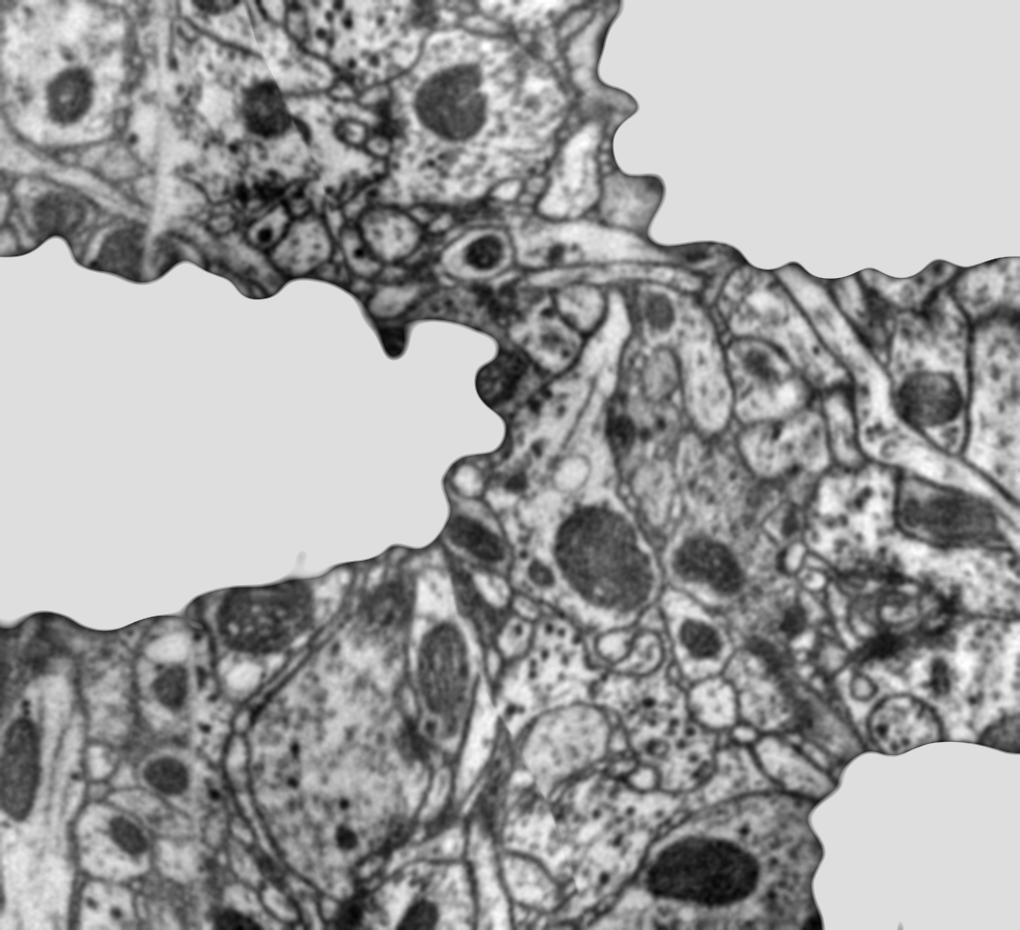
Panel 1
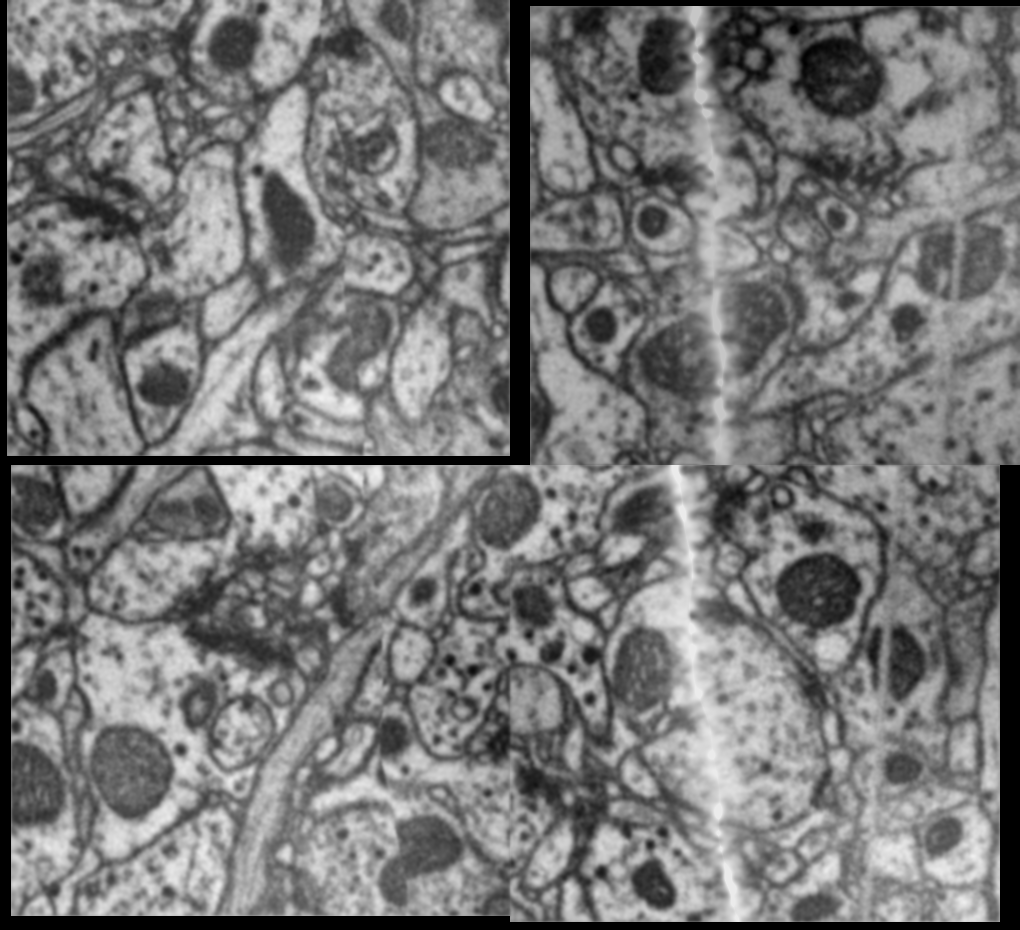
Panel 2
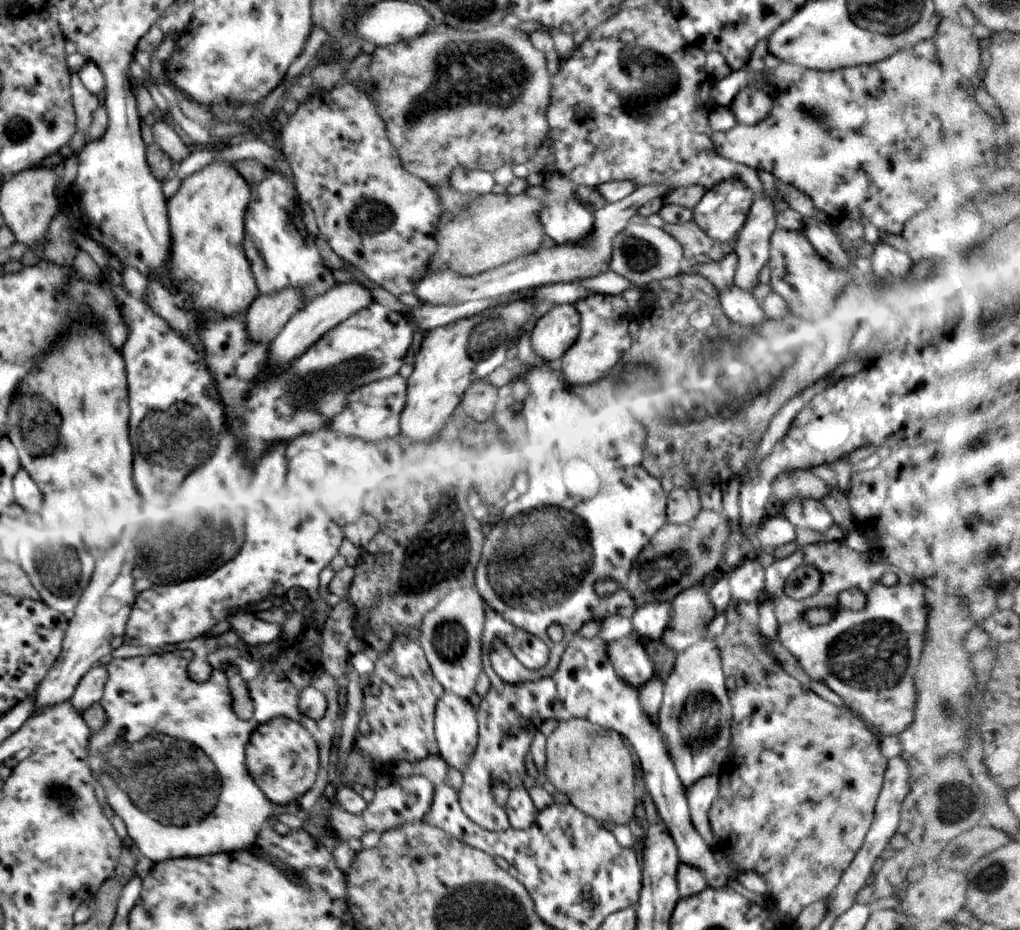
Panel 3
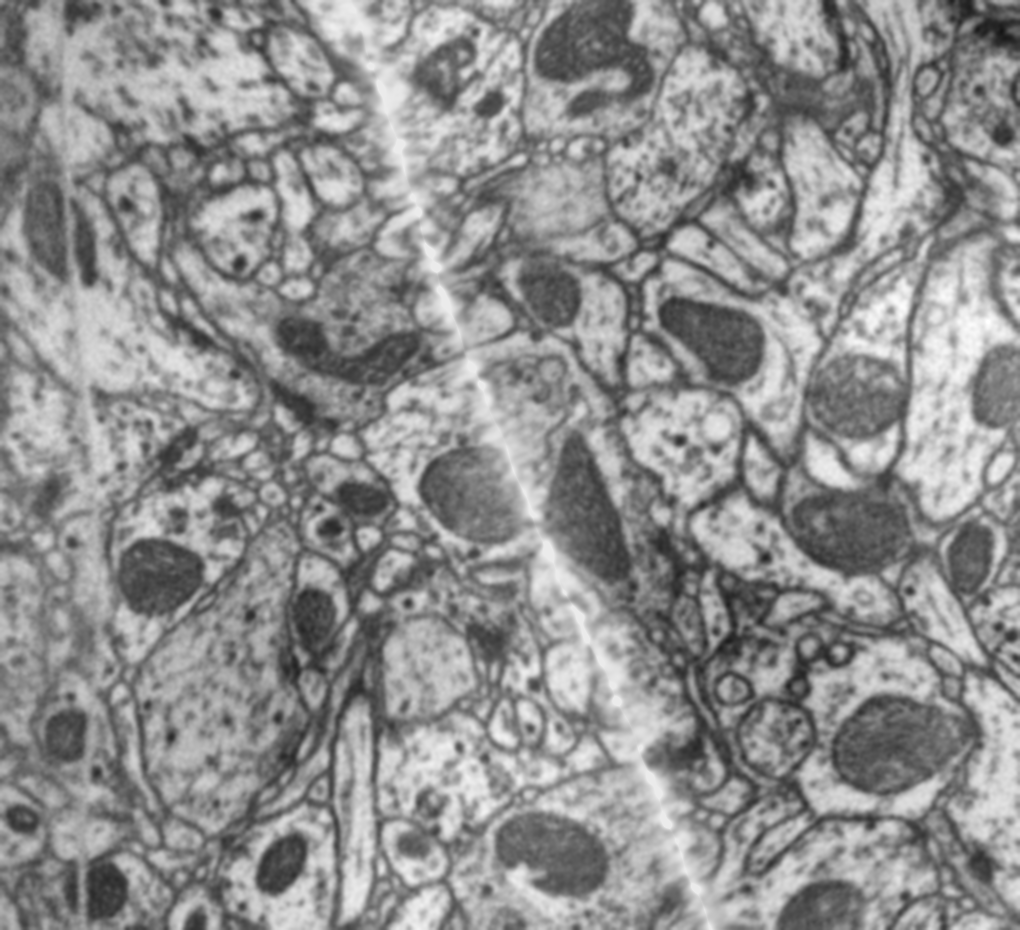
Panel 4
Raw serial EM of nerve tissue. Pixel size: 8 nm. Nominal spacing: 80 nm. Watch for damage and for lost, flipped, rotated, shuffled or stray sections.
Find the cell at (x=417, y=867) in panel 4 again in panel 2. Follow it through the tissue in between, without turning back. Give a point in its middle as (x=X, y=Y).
(x=552, y=858)

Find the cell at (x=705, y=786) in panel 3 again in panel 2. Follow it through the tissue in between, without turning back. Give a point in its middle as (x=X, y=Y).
(x=635, y=776)

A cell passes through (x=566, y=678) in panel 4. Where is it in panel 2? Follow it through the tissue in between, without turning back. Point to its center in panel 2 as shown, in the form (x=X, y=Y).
(x=412, y=649)

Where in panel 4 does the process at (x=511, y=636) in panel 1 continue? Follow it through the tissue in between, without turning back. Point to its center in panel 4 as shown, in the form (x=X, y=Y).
(x=393, y=567)

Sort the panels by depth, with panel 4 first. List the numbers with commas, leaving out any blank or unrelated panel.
4, 3, 1, 2

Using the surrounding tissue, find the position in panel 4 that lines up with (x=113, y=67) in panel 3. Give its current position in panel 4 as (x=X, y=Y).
(x=906, y=70)

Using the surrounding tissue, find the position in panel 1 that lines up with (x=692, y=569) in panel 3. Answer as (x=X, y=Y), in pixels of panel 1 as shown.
(x=458, y=542)

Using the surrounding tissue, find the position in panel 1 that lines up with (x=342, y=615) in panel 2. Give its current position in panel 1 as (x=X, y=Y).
(x=791, y=626)

